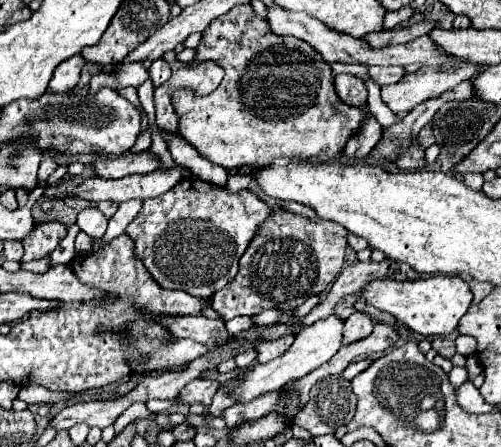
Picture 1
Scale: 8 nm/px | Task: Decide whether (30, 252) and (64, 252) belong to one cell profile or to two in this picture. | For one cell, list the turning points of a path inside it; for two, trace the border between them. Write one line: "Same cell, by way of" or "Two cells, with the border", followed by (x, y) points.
Two cells, with the border (48, 258), (56, 249), (56, 246), (66, 237), (67, 227)

